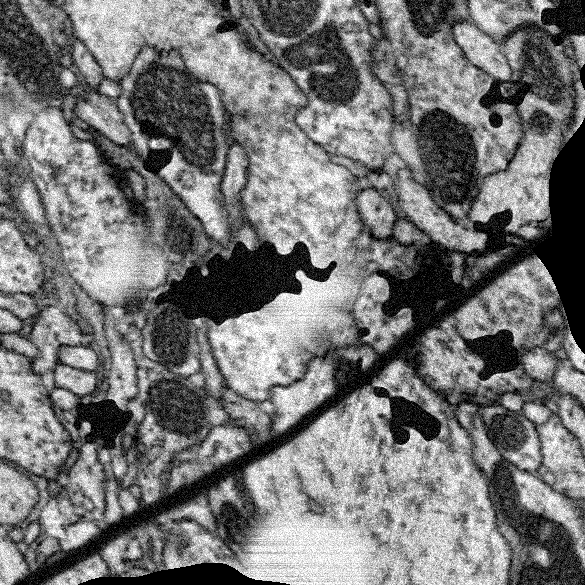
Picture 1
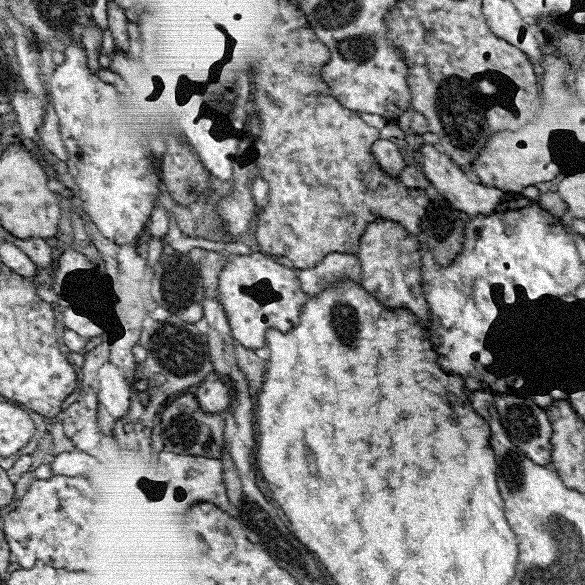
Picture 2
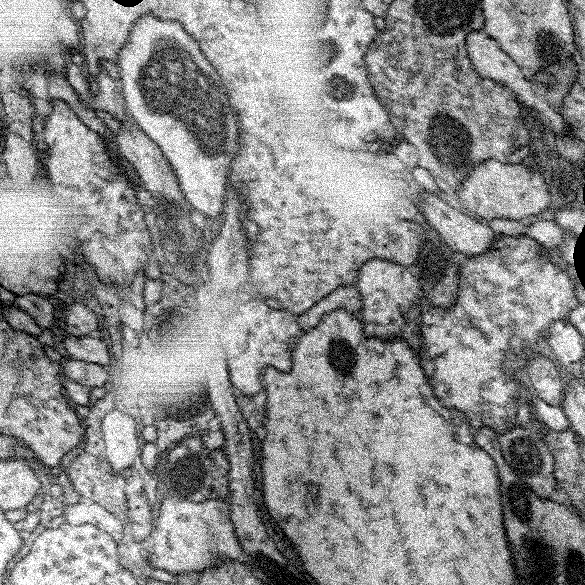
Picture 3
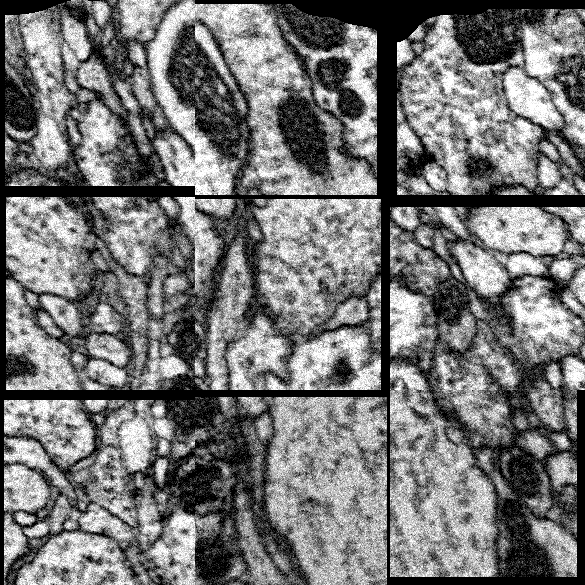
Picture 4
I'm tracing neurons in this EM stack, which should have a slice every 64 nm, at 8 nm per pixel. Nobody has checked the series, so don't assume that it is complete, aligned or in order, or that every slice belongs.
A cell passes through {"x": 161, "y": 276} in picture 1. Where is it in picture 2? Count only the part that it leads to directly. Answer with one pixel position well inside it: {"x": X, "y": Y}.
{"x": 159, "y": 223}

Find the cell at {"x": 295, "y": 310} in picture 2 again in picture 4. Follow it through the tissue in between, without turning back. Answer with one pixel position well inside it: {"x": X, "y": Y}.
{"x": 262, "y": 349}

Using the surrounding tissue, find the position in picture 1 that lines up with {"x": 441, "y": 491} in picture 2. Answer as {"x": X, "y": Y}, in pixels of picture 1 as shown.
{"x": 434, "y": 506}

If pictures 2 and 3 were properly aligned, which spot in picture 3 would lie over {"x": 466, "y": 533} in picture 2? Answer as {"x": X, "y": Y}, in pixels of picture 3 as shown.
{"x": 472, "y": 568}

